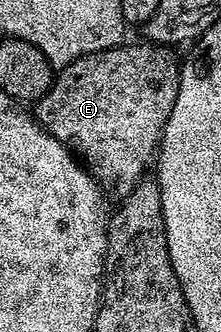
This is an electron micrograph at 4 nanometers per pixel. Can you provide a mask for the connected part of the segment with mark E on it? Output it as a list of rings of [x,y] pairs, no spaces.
[[[123,44],[121,46],[113,46],[110,50],[101,50],[95,54],[86,54],[80,60],[76,60],[72,64],[61,67],[55,73],[54,83],[50,86],[50,91],[39,98],[36,103],[36,117],[38,122],[45,130],[48,130],[52,136],[56,136],[70,149],[85,165],[91,174],[94,175],[98,185],[102,187],[107,195],[113,196],[115,199],[121,200],[128,197],[133,192],[134,187],[143,181],[146,165],[151,165],[152,159],[155,157],[158,149],[158,143],[162,137],[162,129],[166,126],[168,116],[172,116],[172,104],[176,104],[176,92],[180,88],[180,58],[174,55],[173,49],[167,48],[162,44],[145,44],[146,46],[129,46]]]

